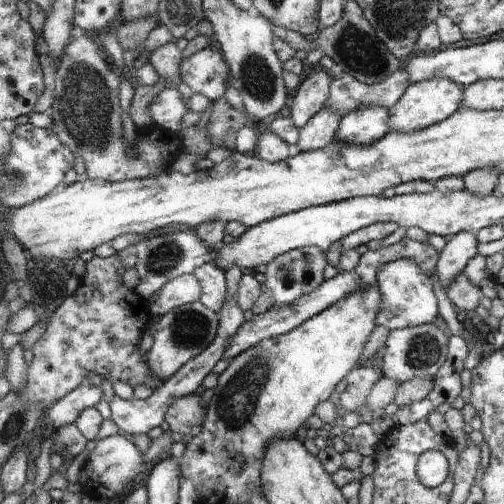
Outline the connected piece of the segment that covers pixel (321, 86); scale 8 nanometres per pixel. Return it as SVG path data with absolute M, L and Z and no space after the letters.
M320 67L307 69L306 78L297 85L291 98L290 119L297 128L326 104L331 73Z

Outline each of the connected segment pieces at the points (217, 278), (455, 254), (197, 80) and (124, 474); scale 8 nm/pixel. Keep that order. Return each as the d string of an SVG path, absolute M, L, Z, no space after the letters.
M213 263L202 264L195 269L195 278L201 286L199 302L217 315L225 301L225 274Z
M461 231L445 239L445 246L435 264L435 278L439 286L447 291L449 284L463 272L465 264L475 256L477 241L471 231Z
M208 45L195 52L191 58L182 59L182 82L189 86L193 94L201 94L213 103L225 92L227 67L221 58L221 52L215 52Z
M116 434L96 442L81 475L98 482L105 489L103 494L113 499L145 469L146 462L130 436Z

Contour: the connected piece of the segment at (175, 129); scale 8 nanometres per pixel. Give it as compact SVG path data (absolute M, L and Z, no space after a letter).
M177 88L163 90L149 106L149 114L155 120L157 127L167 130L170 135L176 135L183 130L181 120L189 110L191 108L188 100L181 97Z

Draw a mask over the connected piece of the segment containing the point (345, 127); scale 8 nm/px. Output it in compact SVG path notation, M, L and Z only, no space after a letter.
M381 106L359 107L339 120L334 138L353 145L370 145L390 131L386 122L386 109Z

